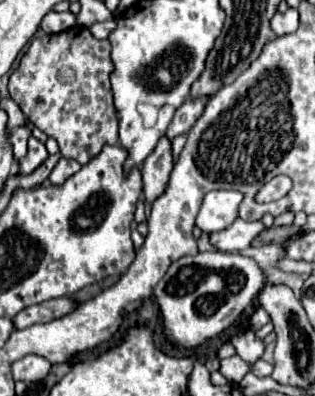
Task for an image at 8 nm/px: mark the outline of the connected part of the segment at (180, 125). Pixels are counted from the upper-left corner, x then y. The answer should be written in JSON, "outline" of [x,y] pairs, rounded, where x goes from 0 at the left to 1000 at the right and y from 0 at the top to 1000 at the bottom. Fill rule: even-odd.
{"outline":[[[629,245],[629,250],[590,255],[590,260],[559,280],[559,290],[552,290],[552,301],[546,301],[546,311],[540,311],[527,341],[540,341],[540,346],[552,351],[559,341],[597,336],[597,331],[610,326],[610,316],[622,311],[622,301],[641,290],[654,260],[660,260],[660,245]]]}

